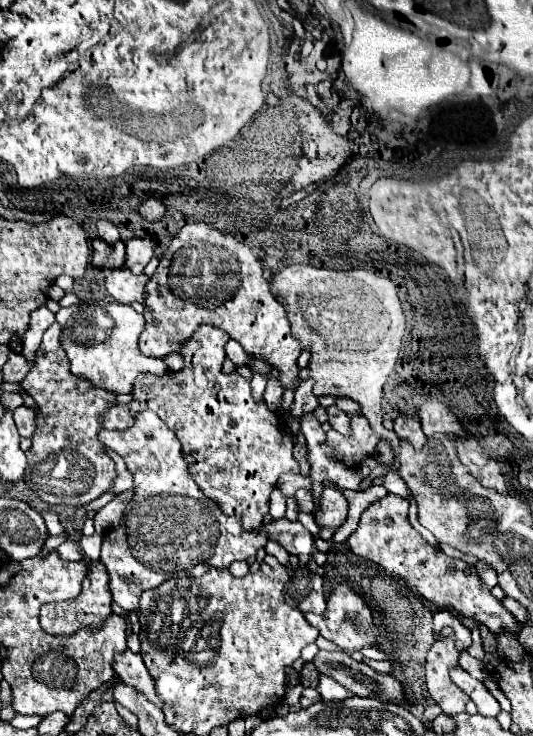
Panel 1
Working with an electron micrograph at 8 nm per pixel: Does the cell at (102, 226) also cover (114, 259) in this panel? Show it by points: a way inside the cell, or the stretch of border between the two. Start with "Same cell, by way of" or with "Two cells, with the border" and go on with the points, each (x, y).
Two cells, with the border (95, 236), (98, 238), (102, 238), (103, 241), (106, 241), (110, 244), (115, 244), (117, 241), (120, 240)

